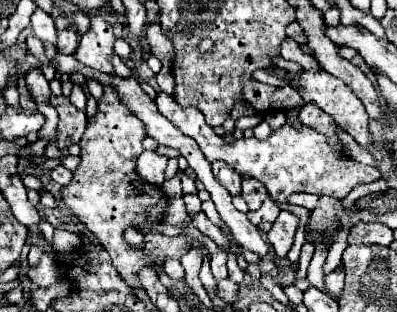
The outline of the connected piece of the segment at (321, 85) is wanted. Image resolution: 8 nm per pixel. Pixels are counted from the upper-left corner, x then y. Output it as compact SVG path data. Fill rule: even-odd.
M300 71L298 73L298 85L296 85L296 91L302 95L302 99L306 103L314 103L316 107L320 107L324 113L328 113L334 123L350 133L358 145L362 147L370 147L372 145L372 139L370 139L370 131L368 131L368 115L364 111L364 105L360 103L360 99L356 99L356 95L352 95L352 91L348 91L348 85L340 79L336 79L334 75L328 75L326 71L318 71L318 73L312 73L312 71Z

